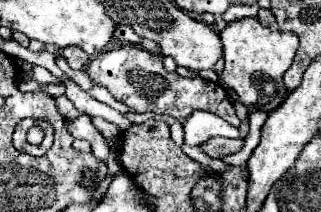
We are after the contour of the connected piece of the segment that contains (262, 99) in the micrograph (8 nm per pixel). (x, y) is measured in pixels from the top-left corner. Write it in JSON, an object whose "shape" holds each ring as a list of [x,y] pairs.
{"shape":[[[244,17],[226,25],[220,33],[222,47],[224,47],[224,71],[220,73],[220,83],[238,95],[238,101],[244,105],[258,105],[264,111],[274,111],[282,99],[286,97],[288,89],[282,83],[284,71],[292,65],[294,53],[298,49],[296,35],[288,31],[272,31],[260,25],[258,19]]]}

